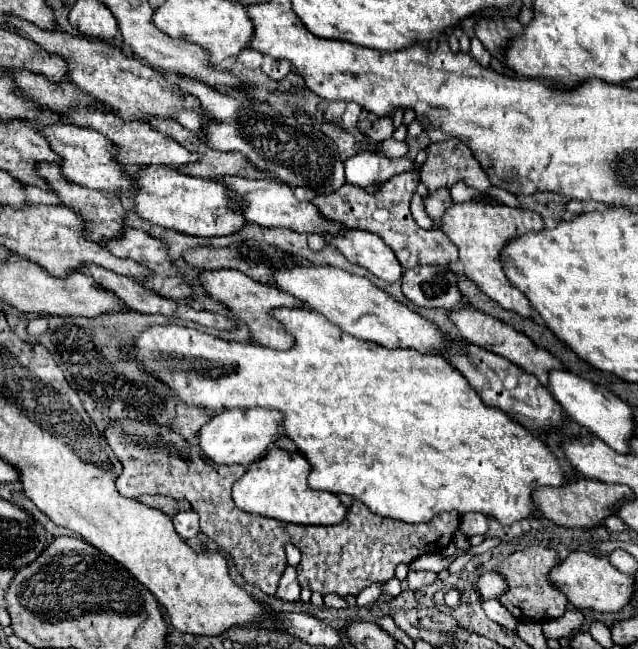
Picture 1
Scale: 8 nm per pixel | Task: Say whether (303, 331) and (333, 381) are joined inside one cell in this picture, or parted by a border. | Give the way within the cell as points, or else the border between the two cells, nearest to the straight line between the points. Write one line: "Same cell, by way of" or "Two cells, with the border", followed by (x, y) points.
Same cell, by way of (327, 366), (322, 381)

